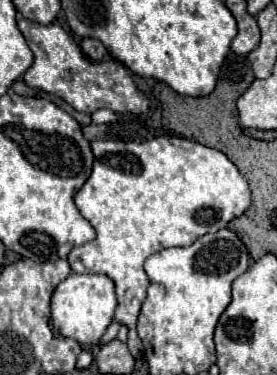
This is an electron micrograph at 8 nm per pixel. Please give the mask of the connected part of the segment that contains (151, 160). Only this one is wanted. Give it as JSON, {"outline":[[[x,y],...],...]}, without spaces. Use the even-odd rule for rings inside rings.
{"outline":[[[159,136],[149,142],[123,142],[123,140],[95,140],[91,142],[95,154],[93,170],[83,188],[75,194],[75,206],[85,220],[91,222],[97,236],[95,240],[75,246],[69,252],[71,270],[77,274],[107,274],[115,282],[117,310],[113,320],[129,326],[129,352],[139,358],[143,352],[135,324],[145,300],[149,278],[143,270],[145,260],[163,248],[189,246],[207,232],[225,228],[233,218],[241,216],[251,204],[251,190],[247,180],[241,176],[237,166],[221,152],[189,138],[181,136]]]}

